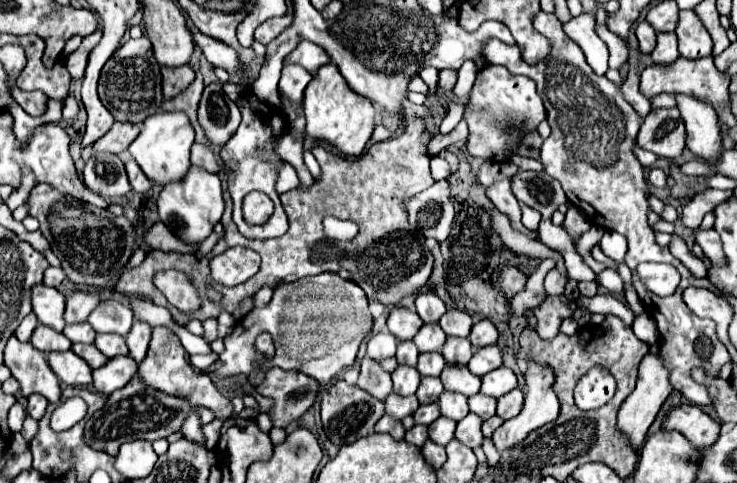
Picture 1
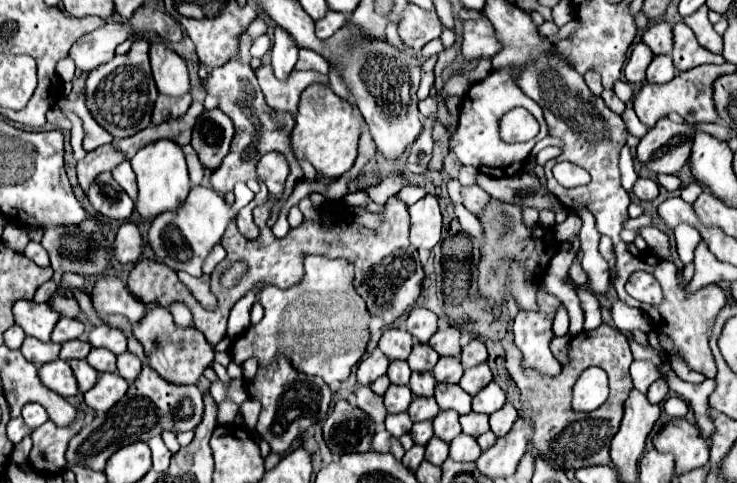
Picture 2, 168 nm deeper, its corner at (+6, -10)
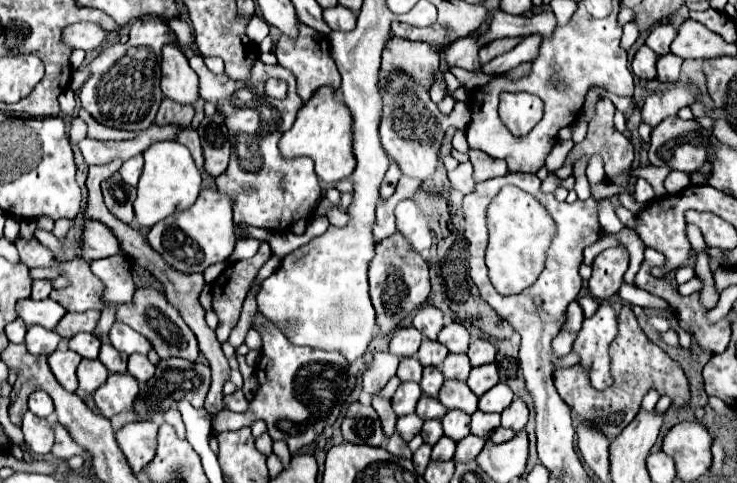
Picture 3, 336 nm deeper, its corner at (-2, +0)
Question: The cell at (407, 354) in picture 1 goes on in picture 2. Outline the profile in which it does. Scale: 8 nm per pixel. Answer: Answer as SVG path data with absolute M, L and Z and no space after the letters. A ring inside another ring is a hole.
M392 360L390 368L388 368L388 378L392 384L408 384L410 380L410 366L406 360Z

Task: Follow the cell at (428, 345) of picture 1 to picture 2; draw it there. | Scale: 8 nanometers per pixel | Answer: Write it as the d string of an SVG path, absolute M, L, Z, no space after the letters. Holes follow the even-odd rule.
M416 342L414 348L412 348L412 354L408 356L408 364L412 370L418 370L418 372L428 372L434 368L434 364L438 362L438 352L432 350L428 344L422 344L422 342Z

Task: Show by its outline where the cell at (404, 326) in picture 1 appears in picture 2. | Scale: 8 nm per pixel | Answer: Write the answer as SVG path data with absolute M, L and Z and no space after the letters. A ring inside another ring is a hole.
M388 328L380 342L378 348L390 358L390 360L406 360L410 350L412 350L412 334L400 328Z

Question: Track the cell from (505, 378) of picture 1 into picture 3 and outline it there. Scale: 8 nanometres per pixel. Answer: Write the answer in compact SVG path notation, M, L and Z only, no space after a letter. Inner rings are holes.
M496 384L494 390L488 390L486 394L480 396L480 402L478 402L478 410L484 410L484 412L502 412L504 408L510 406L514 394L512 390L506 386L506 384Z

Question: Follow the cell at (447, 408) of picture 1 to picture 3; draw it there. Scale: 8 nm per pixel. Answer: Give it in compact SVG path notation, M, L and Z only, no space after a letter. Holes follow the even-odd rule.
M452 410L442 418L442 426L444 426L444 436L458 442L470 434L470 416L460 410Z

